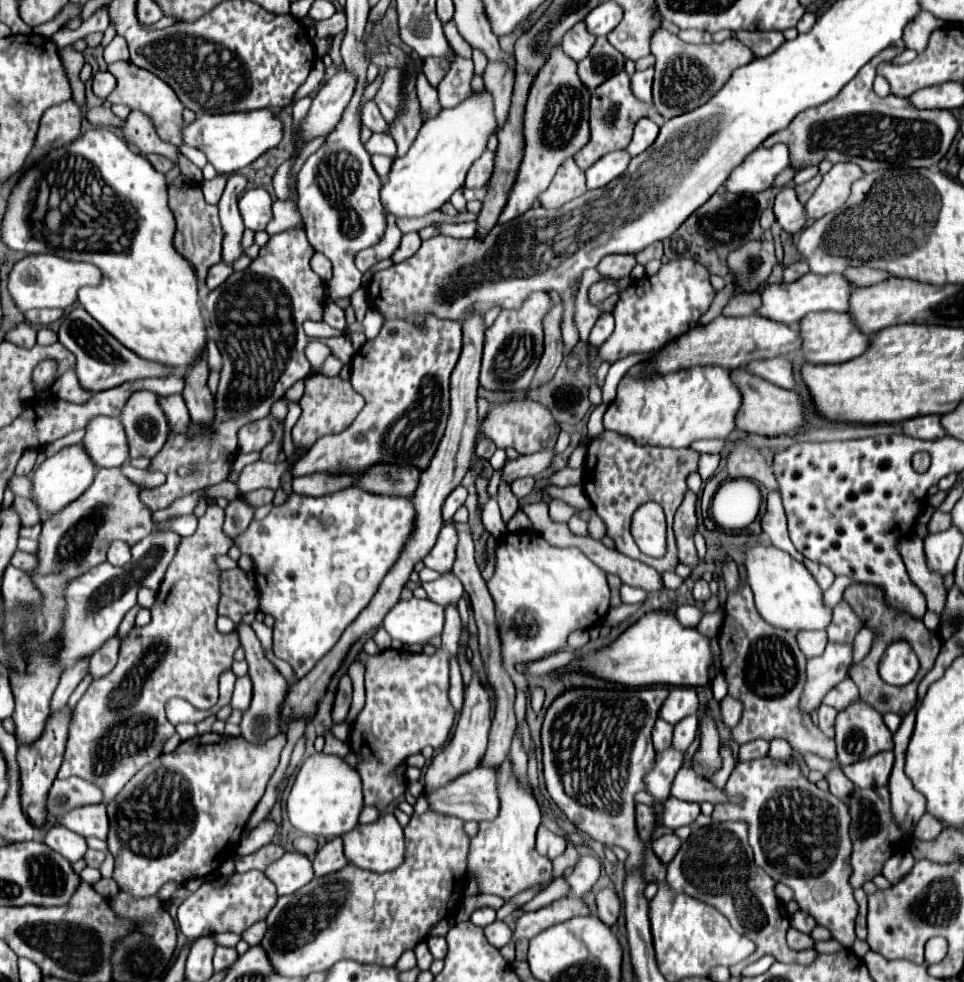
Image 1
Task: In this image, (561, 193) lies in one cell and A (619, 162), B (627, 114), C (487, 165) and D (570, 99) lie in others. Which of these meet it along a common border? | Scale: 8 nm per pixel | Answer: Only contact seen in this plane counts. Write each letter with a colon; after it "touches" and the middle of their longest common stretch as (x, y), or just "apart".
A: touches (585, 180)
B: touches (577, 165)
C: apart
D: touches (553, 176)

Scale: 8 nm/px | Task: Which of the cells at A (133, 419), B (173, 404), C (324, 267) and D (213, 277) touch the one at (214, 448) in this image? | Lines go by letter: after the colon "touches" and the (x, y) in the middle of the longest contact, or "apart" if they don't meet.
A: touches (163, 445)
B: touches (182, 430)
C: touches (314, 270)
D: touches (222, 283)

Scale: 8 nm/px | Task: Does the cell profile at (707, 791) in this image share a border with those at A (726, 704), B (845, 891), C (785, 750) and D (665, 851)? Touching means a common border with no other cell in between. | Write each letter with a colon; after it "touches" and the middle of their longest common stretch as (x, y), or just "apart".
A: apart
B: touches (726, 792)
C: apart
D: apart

